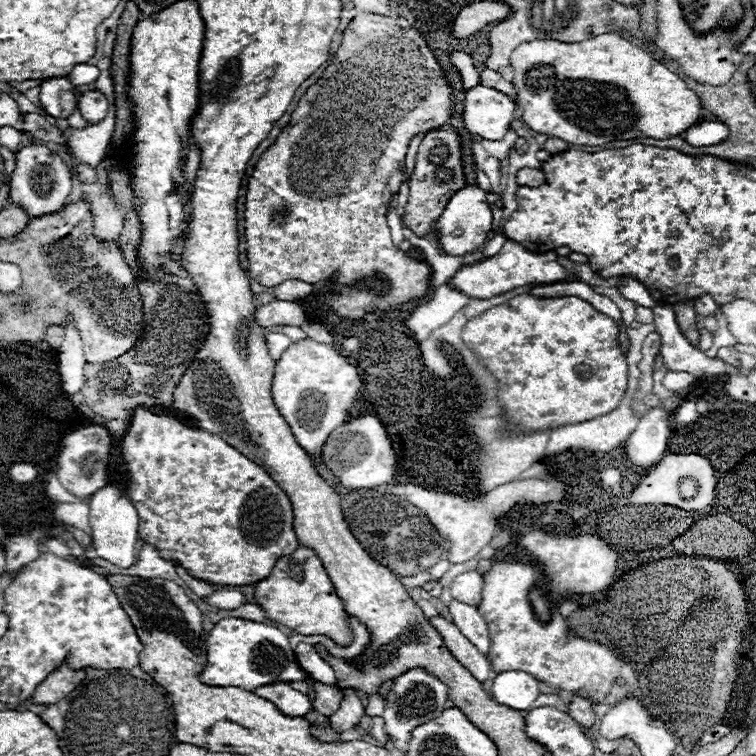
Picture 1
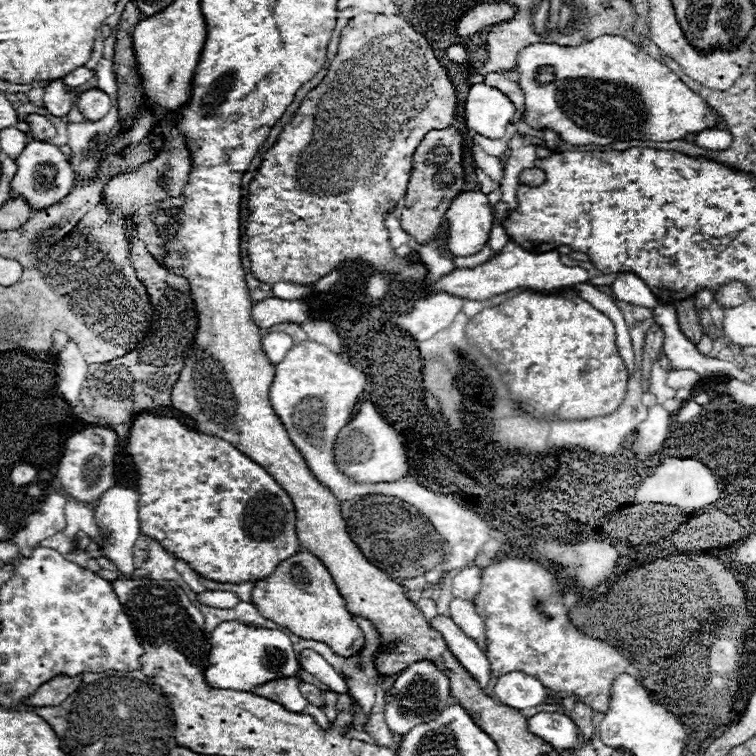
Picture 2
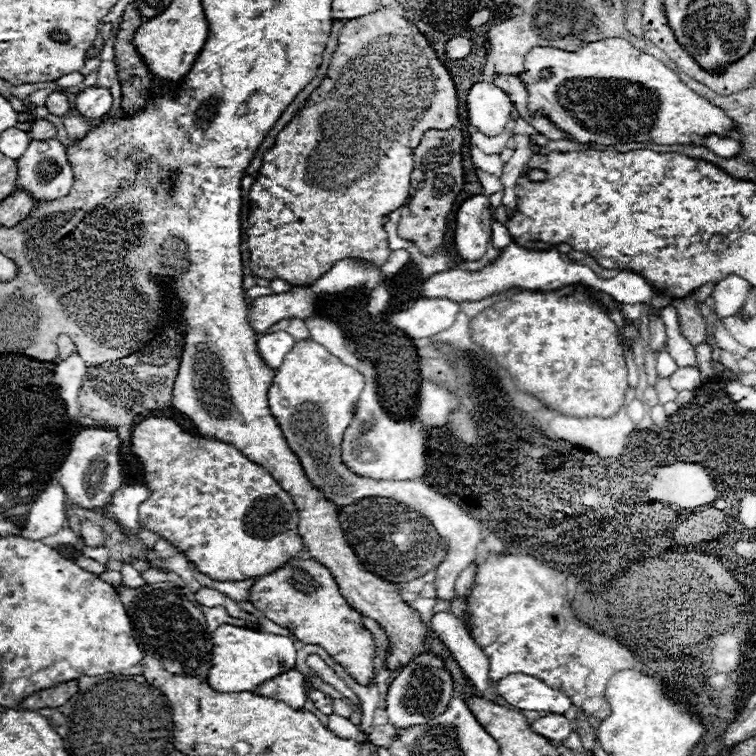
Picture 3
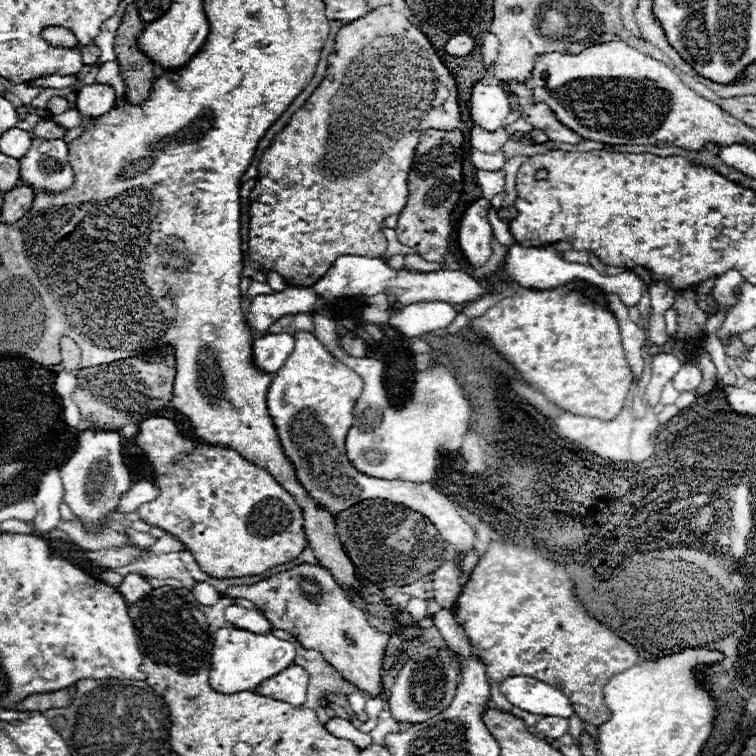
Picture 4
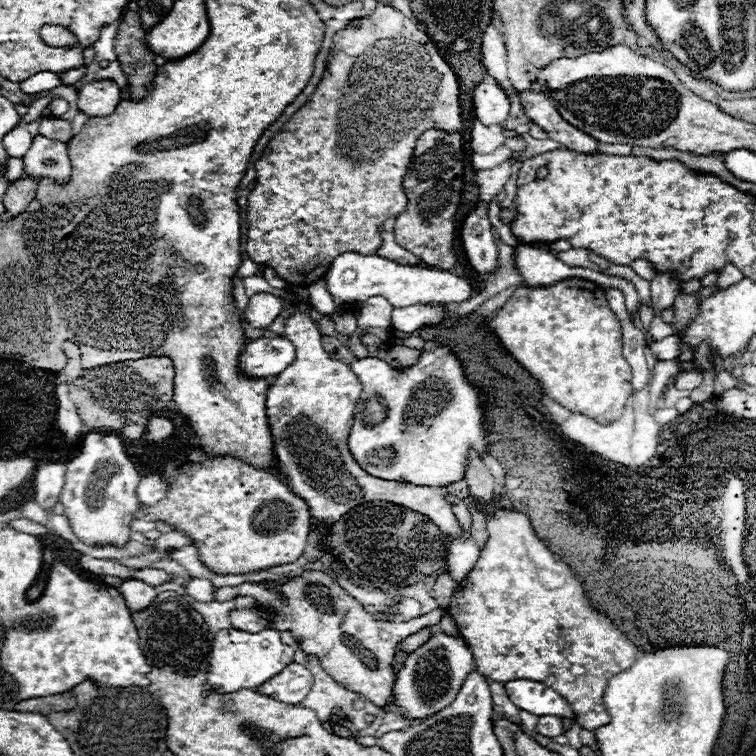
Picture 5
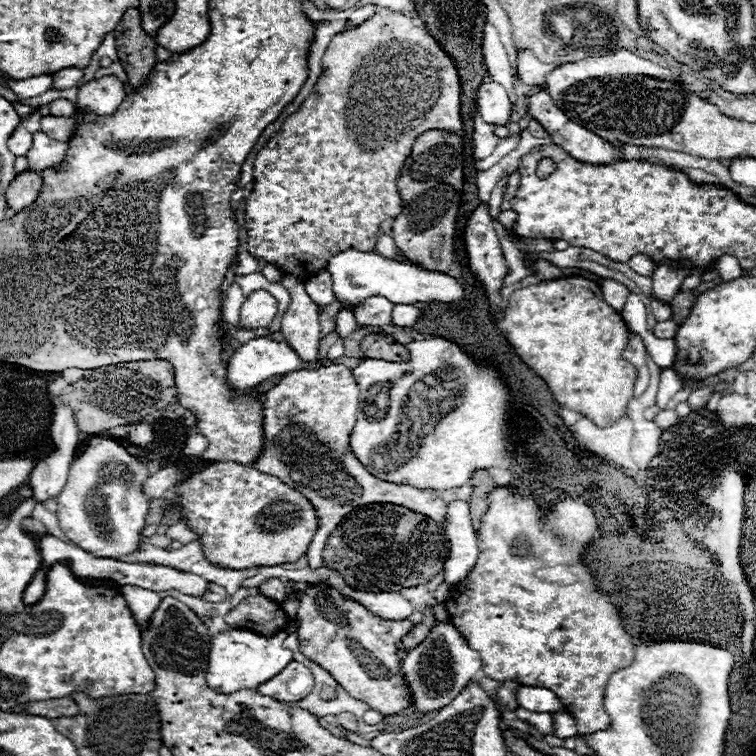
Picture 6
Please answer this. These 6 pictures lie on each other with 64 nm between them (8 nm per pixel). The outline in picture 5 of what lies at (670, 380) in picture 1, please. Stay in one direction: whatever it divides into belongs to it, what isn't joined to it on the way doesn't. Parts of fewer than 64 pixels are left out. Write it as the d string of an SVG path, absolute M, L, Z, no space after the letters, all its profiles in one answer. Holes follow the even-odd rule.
M682 370L678 372L674 386L678 390L694 390L700 384L702 384L702 374L698 370Z

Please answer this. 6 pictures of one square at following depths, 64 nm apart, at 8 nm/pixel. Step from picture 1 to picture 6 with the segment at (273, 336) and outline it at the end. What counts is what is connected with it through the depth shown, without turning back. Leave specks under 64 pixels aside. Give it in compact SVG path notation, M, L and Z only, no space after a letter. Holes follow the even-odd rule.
M254 338L236 348L228 364L228 380L236 390L246 390L276 374L304 366L288 344L270 338Z

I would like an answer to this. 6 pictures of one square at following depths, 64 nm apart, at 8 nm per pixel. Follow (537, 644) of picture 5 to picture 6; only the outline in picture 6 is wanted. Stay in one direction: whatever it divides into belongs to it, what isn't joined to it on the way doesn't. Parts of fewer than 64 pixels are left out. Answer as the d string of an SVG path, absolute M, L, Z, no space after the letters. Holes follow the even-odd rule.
M498 488L490 492L490 508L488 512L482 516L482 528L478 534L478 548L480 548L480 556L476 560L476 566L472 568L472 572L460 582L454 584L450 590L450 596L446 600L446 610L450 614L450 620L454 622L454 626L458 626L460 634L466 638L466 642L470 642L472 650L478 650L482 654L482 672L498 682L520 682L520 684L528 684L528 686L546 686L550 690L554 690L558 694L558 698L562 702L566 702L564 706L574 714L576 722L578 722L578 732L580 734L592 734L598 730L606 730L610 724L610 716L604 710L604 688L606 682L610 678L610 674L614 674L616 670L622 670L626 666L630 666L630 662L634 660L634 644L632 644L632 636L622 628L620 616L618 612L612 608L612 604L608 602L608 598L600 592L596 592L596 584L594 578L590 576L590 572L586 572L582 560L580 560L580 552L584 550L584 546L592 540L598 538L598 526L596 526L596 518L592 514L592 508L586 506L580 498L566 498L562 502L558 502L550 512L540 512L536 502L530 496L514 496L510 494L508 488Z

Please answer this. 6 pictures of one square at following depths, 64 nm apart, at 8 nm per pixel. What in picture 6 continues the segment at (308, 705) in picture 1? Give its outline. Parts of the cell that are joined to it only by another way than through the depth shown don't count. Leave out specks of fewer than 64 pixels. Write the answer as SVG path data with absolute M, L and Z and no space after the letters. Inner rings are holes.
M290 662L286 670L282 670L278 676L270 678L270 682L264 682L256 690L262 696L270 696L280 702L298 702L306 694L310 694L312 686L314 686L312 672L300 662Z

